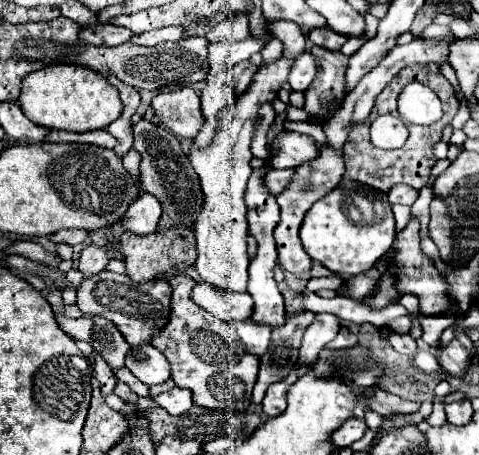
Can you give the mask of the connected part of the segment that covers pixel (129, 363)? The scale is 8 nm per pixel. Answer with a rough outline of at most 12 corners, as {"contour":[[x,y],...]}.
{"contour":[[151,344],[131,346],[125,366],[147,386],[169,380],[169,362]]}

